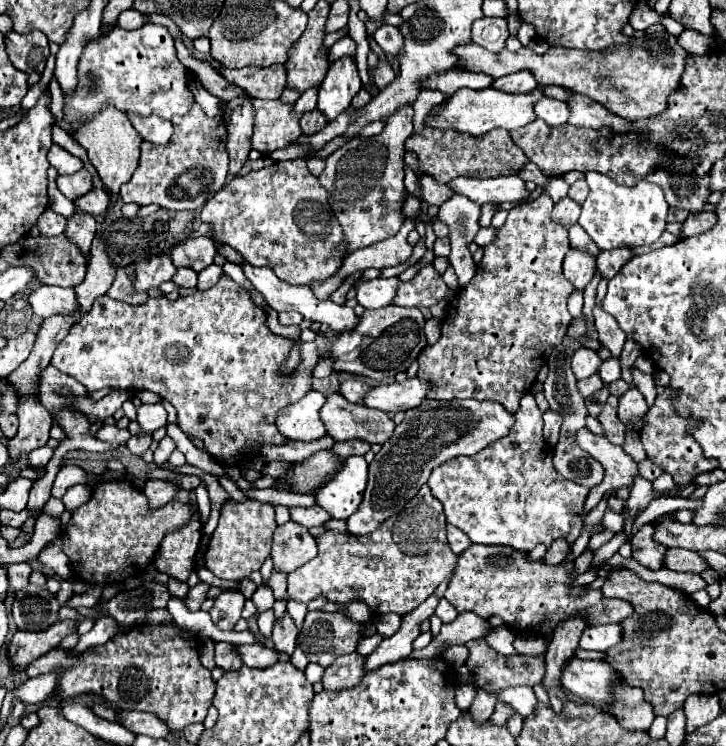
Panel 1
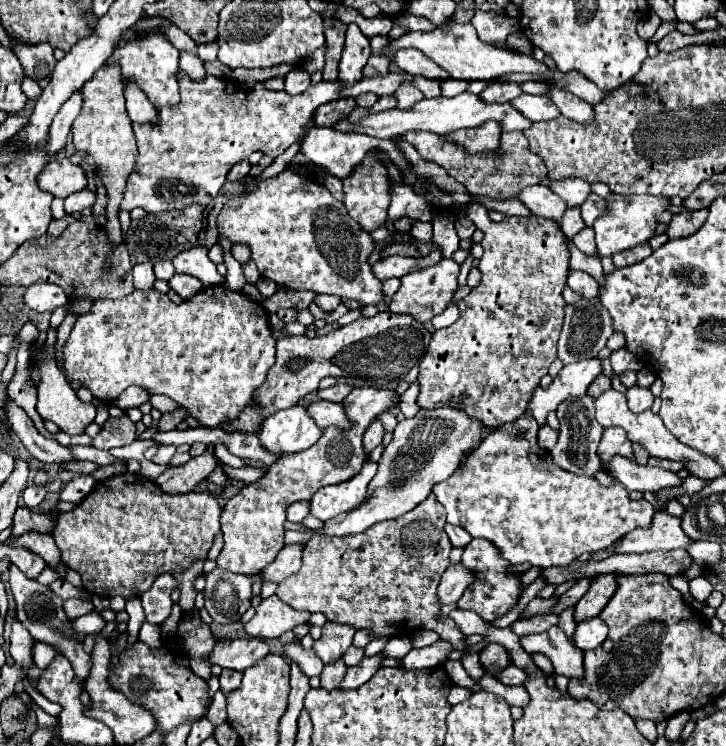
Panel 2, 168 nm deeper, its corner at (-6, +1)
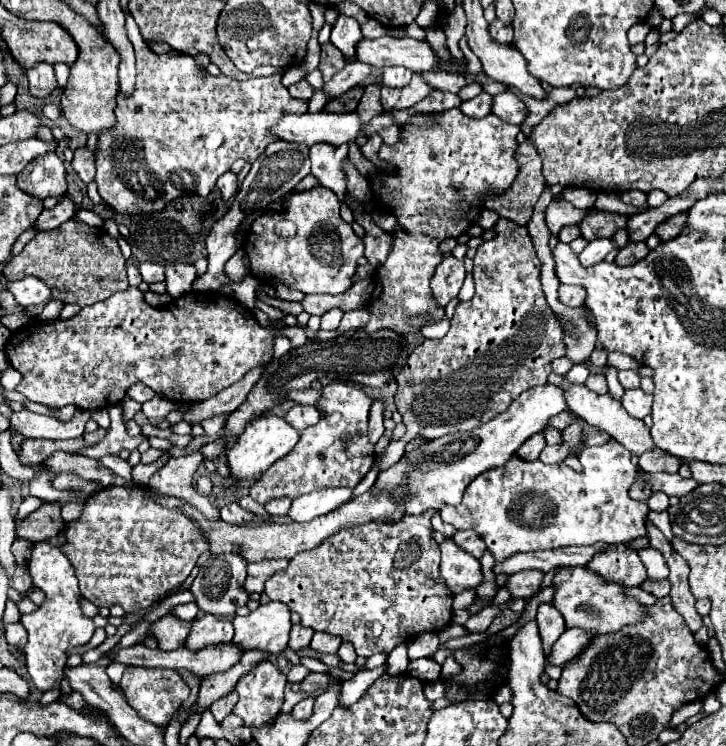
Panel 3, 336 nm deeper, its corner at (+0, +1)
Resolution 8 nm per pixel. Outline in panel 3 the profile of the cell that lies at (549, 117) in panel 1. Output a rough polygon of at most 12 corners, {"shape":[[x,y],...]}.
{"shape":[[513,92],[493,98],[493,114],[509,124],[523,124],[525,102]]}

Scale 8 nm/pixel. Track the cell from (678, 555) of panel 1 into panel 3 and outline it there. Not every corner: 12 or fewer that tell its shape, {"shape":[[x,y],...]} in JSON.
{"shape":[[517,572],[507,588],[515,598],[529,598],[541,590],[543,572]]}

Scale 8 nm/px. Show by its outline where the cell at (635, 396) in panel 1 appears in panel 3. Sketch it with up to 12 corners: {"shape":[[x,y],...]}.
{"shape":[[641,388],[625,390],[623,408],[633,418],[651,412],[653,396]]}

